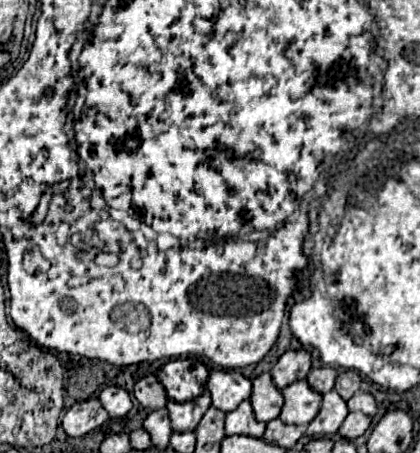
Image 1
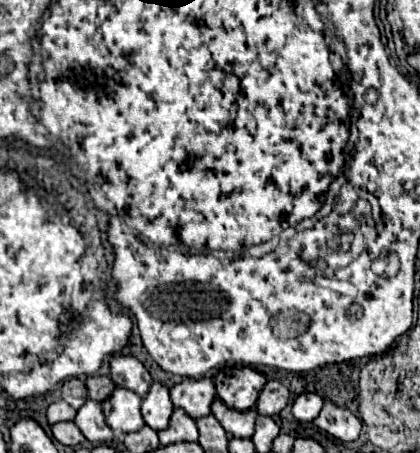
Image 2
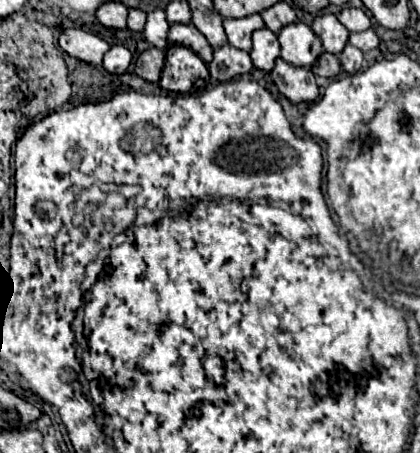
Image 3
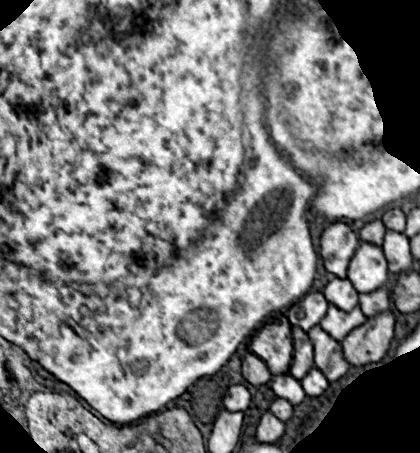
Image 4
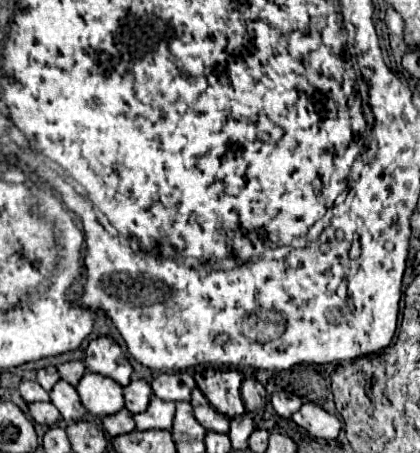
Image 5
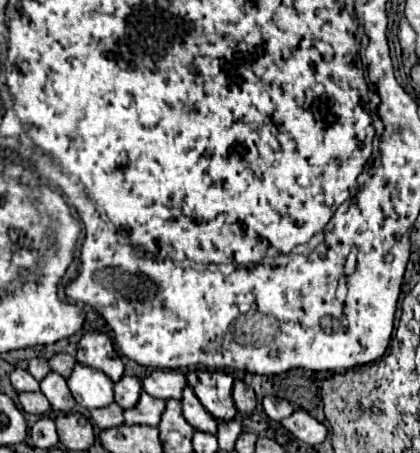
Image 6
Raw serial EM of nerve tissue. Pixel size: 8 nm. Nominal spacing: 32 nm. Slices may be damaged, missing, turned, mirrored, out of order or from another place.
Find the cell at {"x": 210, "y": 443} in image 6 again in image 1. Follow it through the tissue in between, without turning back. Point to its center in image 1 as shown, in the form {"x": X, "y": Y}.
{"x": 185, "y": 443}

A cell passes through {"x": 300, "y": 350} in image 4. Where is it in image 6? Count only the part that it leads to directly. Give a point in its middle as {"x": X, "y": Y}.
{"x": 194, "y": 411}

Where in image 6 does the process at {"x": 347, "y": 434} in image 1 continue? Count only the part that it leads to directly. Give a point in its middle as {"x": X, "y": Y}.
{"x": 36, "y": 403}

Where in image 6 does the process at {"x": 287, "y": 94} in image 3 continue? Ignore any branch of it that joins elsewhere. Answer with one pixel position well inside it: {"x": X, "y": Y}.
{"x": 96, "y": 351}

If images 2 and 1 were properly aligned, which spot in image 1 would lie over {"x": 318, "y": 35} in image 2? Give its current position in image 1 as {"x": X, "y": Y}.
{"x": 98, "y": 30}

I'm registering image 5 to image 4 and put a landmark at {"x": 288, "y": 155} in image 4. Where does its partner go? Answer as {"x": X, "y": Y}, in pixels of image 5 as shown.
{"x": 83, "y": 258}

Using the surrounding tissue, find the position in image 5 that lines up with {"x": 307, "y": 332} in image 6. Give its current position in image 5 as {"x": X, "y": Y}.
{"x": 313, "y": 326}

